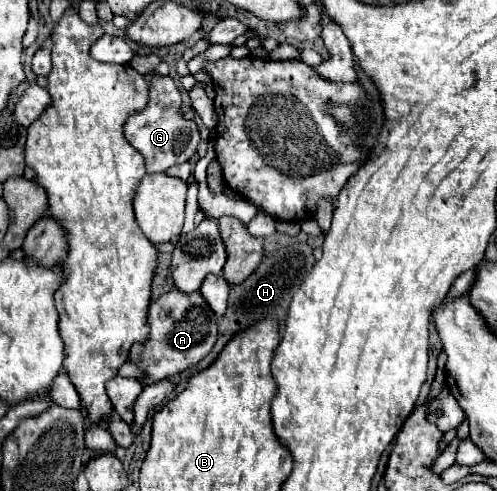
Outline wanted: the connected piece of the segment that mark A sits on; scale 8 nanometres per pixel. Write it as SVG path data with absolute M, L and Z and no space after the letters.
M171 289L159 301L151 303L147 325L149 325L149 339L145 343L135 343L129 351L131 357L129 363L137 365L145 373L145 377L141 379L143 387L167 379L171 375L177 375L187 367L195 365L201 357L205 357L211 351L211 347L217 341L215 315L199 293L183 295L181 291Z

